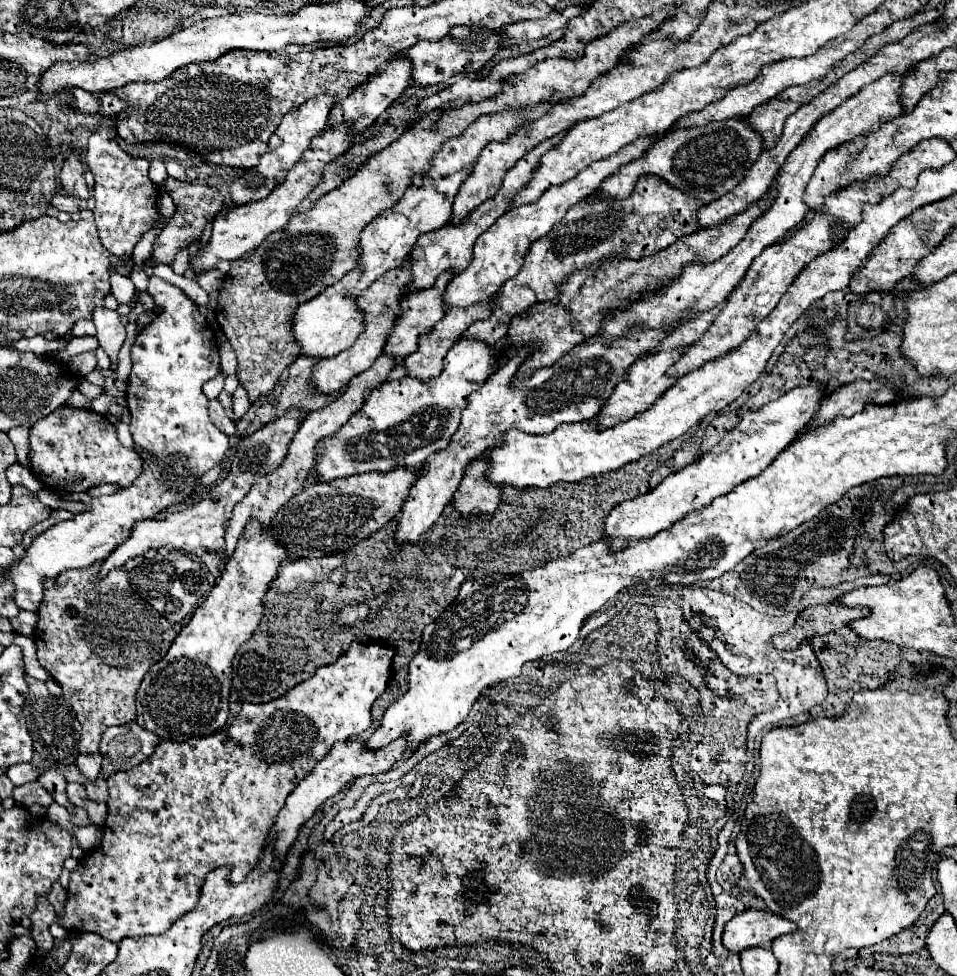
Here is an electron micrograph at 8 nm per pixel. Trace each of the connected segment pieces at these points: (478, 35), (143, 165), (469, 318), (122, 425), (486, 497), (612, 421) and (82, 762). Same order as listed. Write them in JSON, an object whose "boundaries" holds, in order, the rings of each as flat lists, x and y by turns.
{"boundaries":[[[455,26,455,30,451,30,451,34,447,34,447,38,439,42,427,42,427,40,417,42,413,48,405,50,405,56,409,56,413,62,413,84,431,86,431,84,447,82,447,78,463,70,479,72,493,58,493,54,497,54,501,44,499,40,501,40,499,34,487,28]],[[103,118,103,122,97,126,97,130,89,136,89,144,87,144,87,154,85,154,85,162,89,166,89,170,93,172,95,176,95,186,93,186,93,198,95,198,95,210,93,210,93,216,95,216,95,224,97,224,97,230,99,230,99,238,101,238,101,244,111,252,115,254,119,260,127,260,131,254,133,254,133,248,135,244,143,238,143,234,147,230,151,230,155,218,157,218,157,196,161,194,149,180,147,176,147,170,149,170,149,160,137,160,133,158,131,154,127,154,125,150,121,150,121,146,117,144,117,132,113,126,109,126,105,120,109,118]],[[481,302,481,304,475,304,467,310,463,308,453,308,445,314,443,320,437,322,437,326,431,328,431,332,419,336,419,348,417,352,413,352,411,356,407,356,403,360,403,366,407,370,407,376,411,378,417,378,417,380,431,380,431,378,437,378,437,374,443,370,443,358,447,354,447,350,461,338,463,330,467,330,467,326,471,326,471,322,477,322,477,320,483,320,491,314,491,302]],[[122,415,119,424,116,426,117,436,121,444,123,444,123,446,127,448,133,448,134,441,129,429,129,424,130,424,130,415,127,416,127,418,125,418,125,416]],[[483,458,473,460,465,468,463,480,453,496,453,506,461,516,479,516,479,514,495,512,501,500,501,488,491,486,483,478,485,468,487,468,487,462]],[[659,350,659,352,653,354,653,356,647,356,647,358,637,360,637,362,629,368,627,378,615,386,613,394,605,400,605,404,601,406,599,414,593,418,595,424,597,424,597,430,603,430,603,428,609,428,609,426,615,426,615,424,621,422,621,420,633,418,635,414,647,410,663,392,667,392,667,390,673,386,673,382,677,380,677,378,667,376,667,368,669,368,673,362,677,362,677,358,681,356,681,352,683,352,683,350,667,350,667,352,665,352,665,350]],[[81,754,77,758,77,768,85,776,87,782,95,782,99,776,99,768,101,768,101,754,95,754,95,756,83,756]]]}

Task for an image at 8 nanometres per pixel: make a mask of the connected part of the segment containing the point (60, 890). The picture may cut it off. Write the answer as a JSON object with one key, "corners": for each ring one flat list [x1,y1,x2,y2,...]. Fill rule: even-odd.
{"corners":[[55,882,55,886,51,888,51,892,49,892,49,902,53,904,53,908,55,908,55,912,59,914,61,910,63,910,63,904,65,904,65,898,67,898,67,890,59,884,59,882]]}

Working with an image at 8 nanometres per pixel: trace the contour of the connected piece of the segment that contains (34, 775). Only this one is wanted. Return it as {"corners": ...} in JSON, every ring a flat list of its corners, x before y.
{"corners":[[27,762,27,764,15,764,7,770,7,776,9,780,15,784,15,786,23,786,23,784,29,784,29,782,35,782,39,778,39,770,35,764]]}

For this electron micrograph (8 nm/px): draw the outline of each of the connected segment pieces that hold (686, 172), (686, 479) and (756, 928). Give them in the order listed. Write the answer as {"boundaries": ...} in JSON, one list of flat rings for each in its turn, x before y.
{"boundaries":[[[731,118,723,122,709,122,707,126,693,126,691,130,675,126,663,138,659,138,641,158,623,164,615,174,607,176,601,186,589,196,591,200,627,198,643,174,653,174,663,178,667,184,685,190,691,198,703,204,715,202,717,198,731,192,747,174,747,170,759,158,763,150,763,138,759,132,751,130,745,118]],[[811,384,789,390,779,400,765,404,757,412,747,412,743,420,697,462,685,466,675,474,669,474,657,488,649,490,647,494,615,506,605,518,603,528,603,538,609,540,609,550,619,552,629,546,629,542,651,538,657,532,671,528,687,512,707,506,713,498,731,492,737,484,759,476,775,460,775,456,795,440,803,426,809,424,819,408,821,398,823,388]],[[747,908,733,916,723,932,723,946,733,954,741,954,747,948,771,948,773,940,783,934,795,932,795,922,783,920,777,914]]]}

